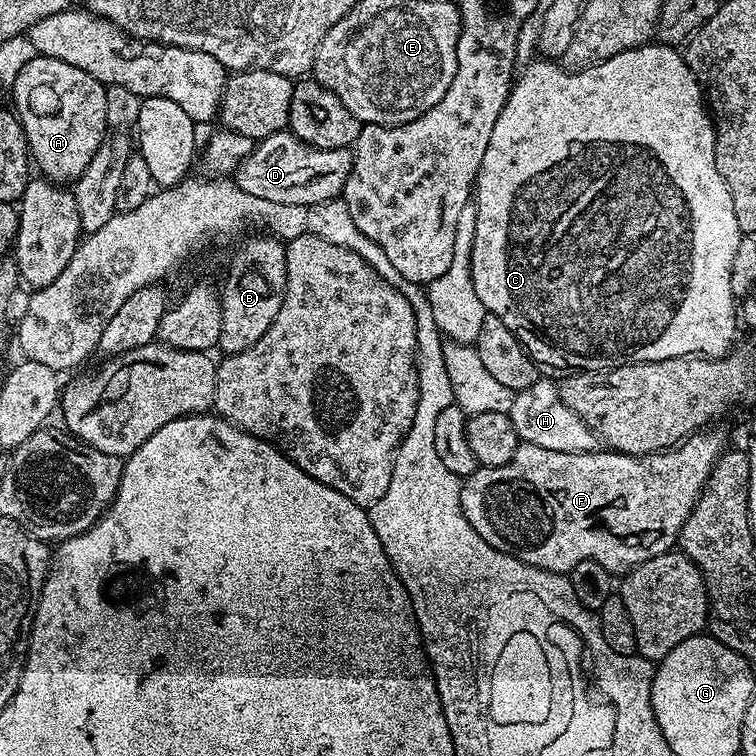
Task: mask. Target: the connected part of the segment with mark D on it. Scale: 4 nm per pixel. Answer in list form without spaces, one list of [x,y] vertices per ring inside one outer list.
[[[285,130],[283,132],[272,132],[265,140],[259,141],[253,147],[251,154],[240,163],[239,168],[234,173],[234,183],[242,190],[246,190],[246,194],[254,194],[254,198],[262,198],[266,202],[282,202],[283,204],[303,204],[305,206],[310,204],[317,204],[318,202],[326,202],[327,200],[335,200],[344,191],[346,178],[352,169],[352,152],[348,148],[315,148],[306,142],[302,142],[298,137],[292,135],[291,131]]]

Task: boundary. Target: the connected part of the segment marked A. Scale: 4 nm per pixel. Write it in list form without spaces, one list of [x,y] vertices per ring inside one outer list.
[[[37,55],[10,86],[11,103],[28,139],[31,159],[43,175],[53,182],[74,182],[86,170],[109,131],[106,122],[106,85],[98,78],[58,62],[58,58]]]

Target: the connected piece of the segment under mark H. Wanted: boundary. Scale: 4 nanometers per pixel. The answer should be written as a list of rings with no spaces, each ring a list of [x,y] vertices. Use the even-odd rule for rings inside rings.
[[[541,378],[512,397],[511,409],[507,412],[515,432],[525,444],[543,449],[558,450],[559,453],[592,452],[599,447],[596,435],[569,407],[562,402],[557,385]]]

